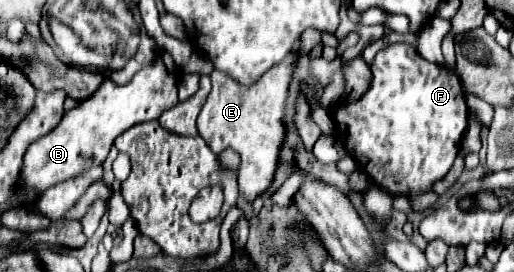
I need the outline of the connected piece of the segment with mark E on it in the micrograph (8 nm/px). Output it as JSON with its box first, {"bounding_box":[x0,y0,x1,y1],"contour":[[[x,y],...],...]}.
{"bounding_box":[196,40,300,204],"contour":[[[300,40],[292,46],[292,52],[282,60],[282,64],[272,66],[256,84],[242,86],[236,84],[224,72],[214,70],[210,74],[212,92],[196,120],[198,134],[206,140],[214,154],[222,154],[226,148],[232,148],[240,154],[238,168],[238,190],[248,204],[252,204],[258,196],[262,196],[274,180],[278,152],[286,140],[284,126],[284,110],[288,88],[296,70],[296,52],[300,50]]]}

